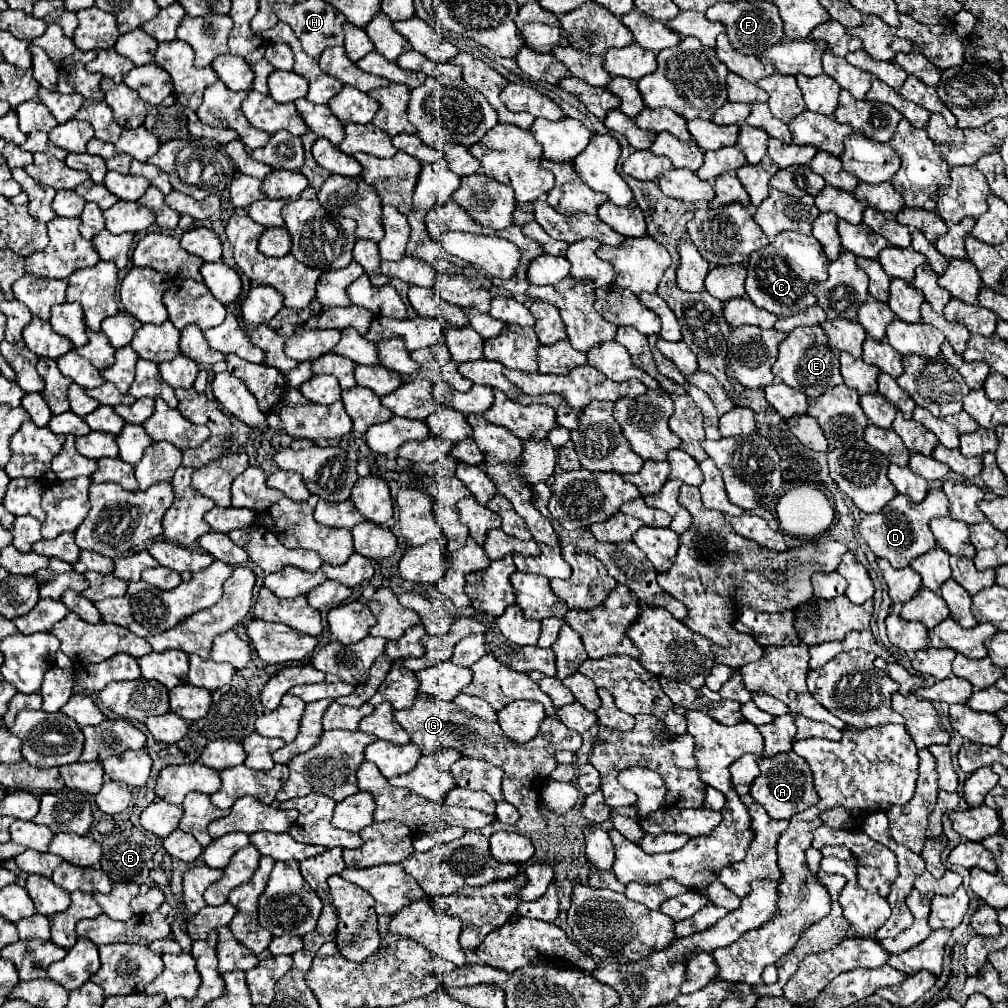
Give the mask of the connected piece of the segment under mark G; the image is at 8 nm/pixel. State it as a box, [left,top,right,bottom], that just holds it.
[394,696,582,834]

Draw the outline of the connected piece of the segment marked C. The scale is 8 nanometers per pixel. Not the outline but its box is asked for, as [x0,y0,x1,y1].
[746,232,828,316]

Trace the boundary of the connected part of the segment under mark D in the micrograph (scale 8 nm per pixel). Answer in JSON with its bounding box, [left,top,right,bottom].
[860,488,948,568]

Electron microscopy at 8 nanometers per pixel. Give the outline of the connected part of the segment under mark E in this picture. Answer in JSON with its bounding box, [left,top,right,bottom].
[772,326,844,398]

